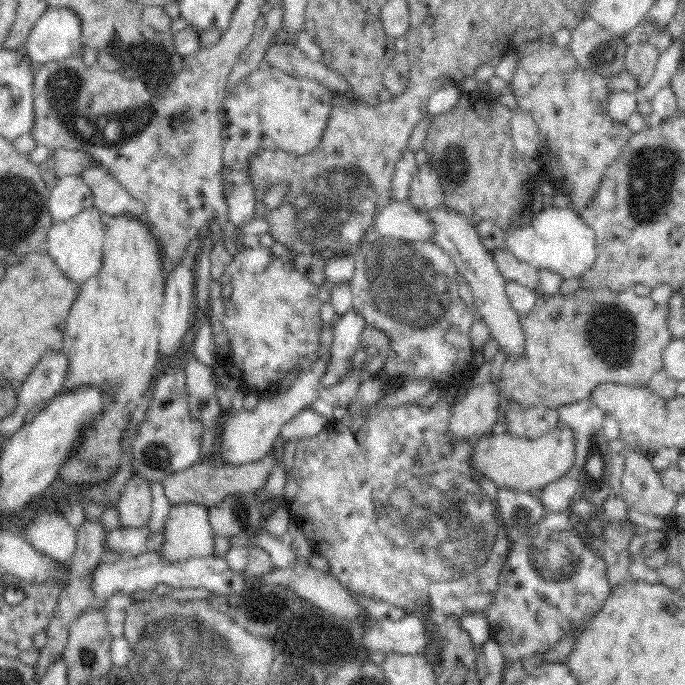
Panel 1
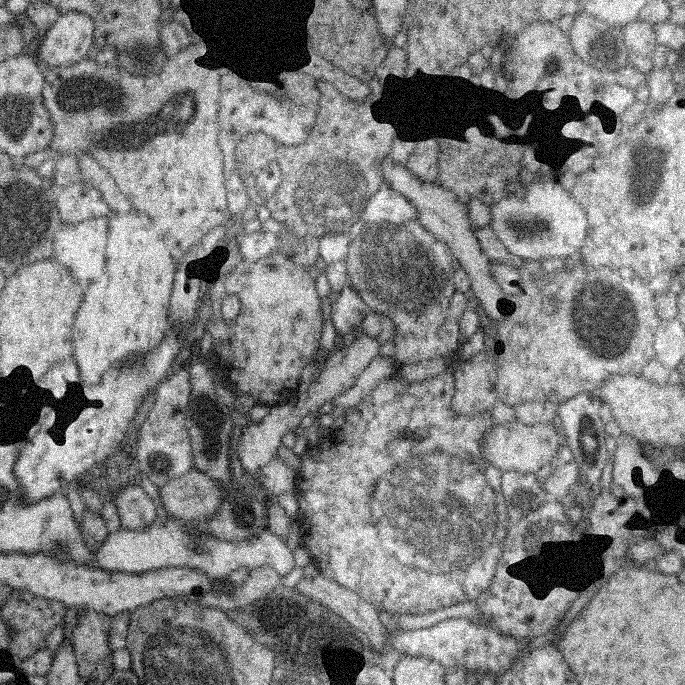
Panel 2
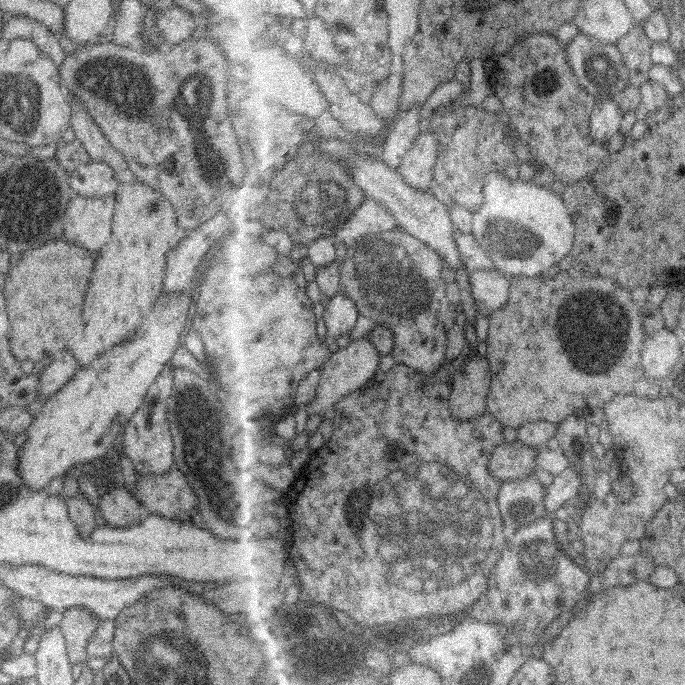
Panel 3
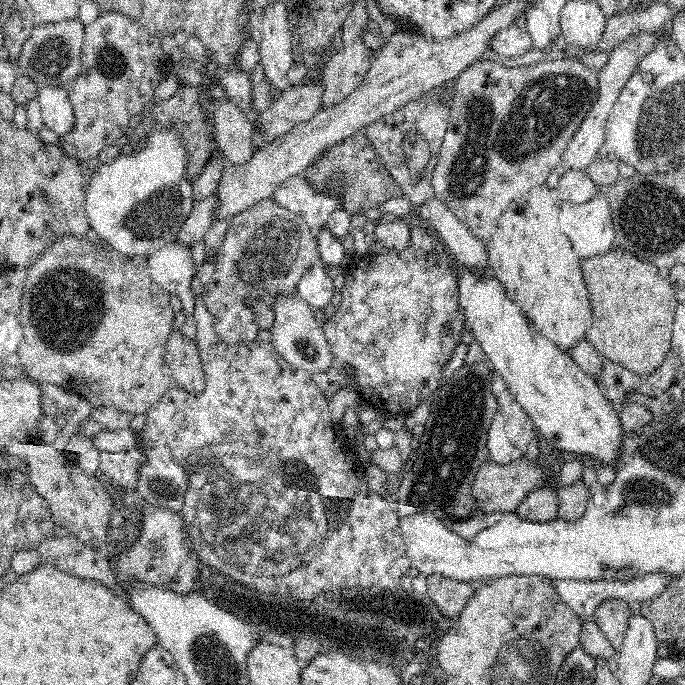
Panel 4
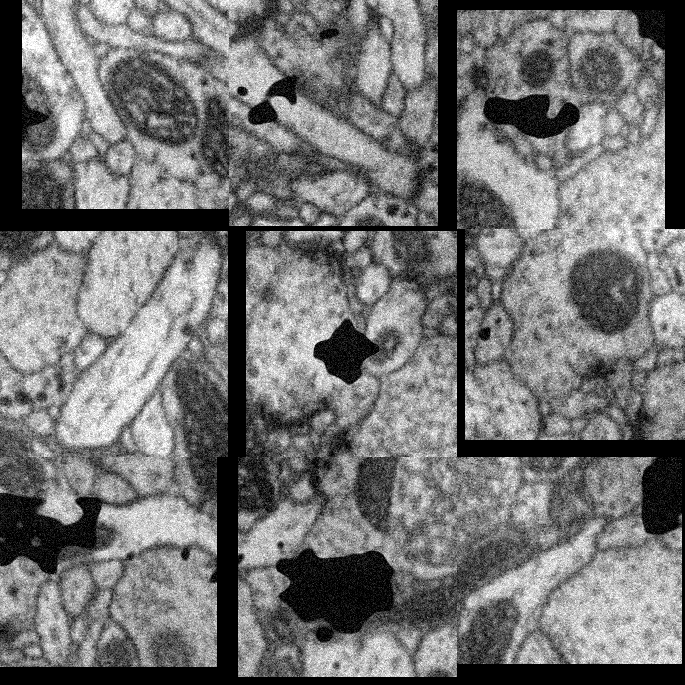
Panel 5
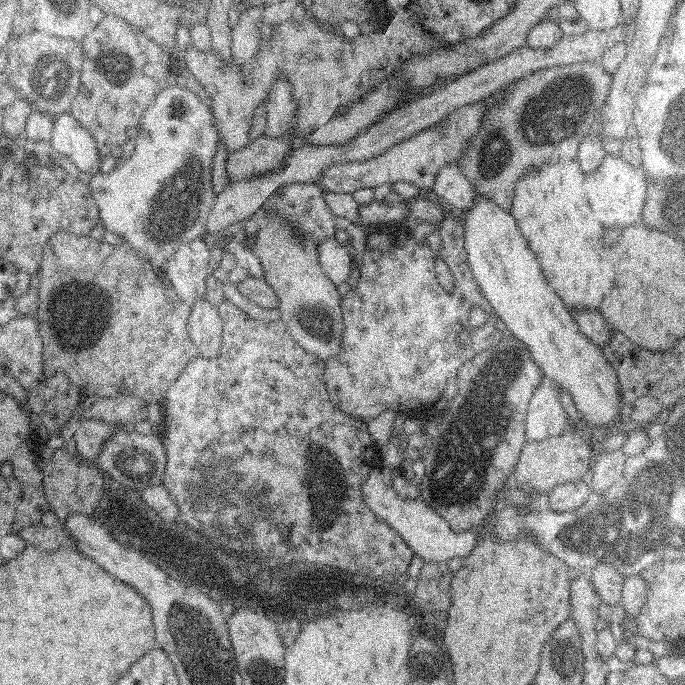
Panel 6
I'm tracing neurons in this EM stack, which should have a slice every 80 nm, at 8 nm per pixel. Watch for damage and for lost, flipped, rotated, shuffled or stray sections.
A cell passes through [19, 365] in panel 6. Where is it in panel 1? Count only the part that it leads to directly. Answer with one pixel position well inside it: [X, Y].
[676, 357]

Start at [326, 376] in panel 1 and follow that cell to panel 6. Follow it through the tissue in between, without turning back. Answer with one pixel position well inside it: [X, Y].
[335, 260]

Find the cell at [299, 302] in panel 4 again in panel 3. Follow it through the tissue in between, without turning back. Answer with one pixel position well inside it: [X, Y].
[349, 368]

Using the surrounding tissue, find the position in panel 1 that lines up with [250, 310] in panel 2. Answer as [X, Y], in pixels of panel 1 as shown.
[244, 300]

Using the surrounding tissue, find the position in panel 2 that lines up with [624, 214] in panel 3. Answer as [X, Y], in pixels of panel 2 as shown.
[633, 197]

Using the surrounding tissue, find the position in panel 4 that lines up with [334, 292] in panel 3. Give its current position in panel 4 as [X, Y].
[324, 274]

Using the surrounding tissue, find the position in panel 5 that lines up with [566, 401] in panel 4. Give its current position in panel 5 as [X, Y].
[100, 404]

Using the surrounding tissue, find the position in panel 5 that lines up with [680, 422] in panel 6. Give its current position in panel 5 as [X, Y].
[12, 436]

